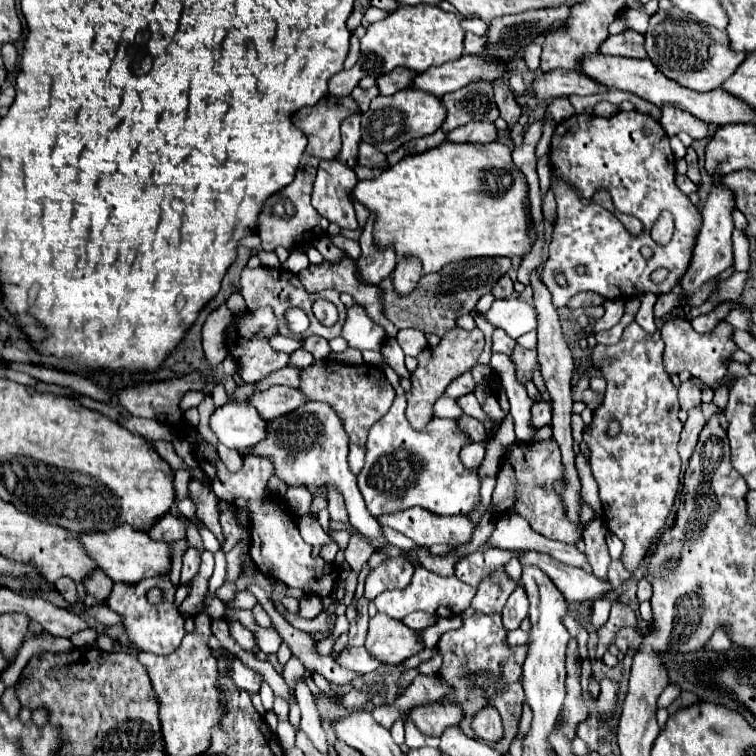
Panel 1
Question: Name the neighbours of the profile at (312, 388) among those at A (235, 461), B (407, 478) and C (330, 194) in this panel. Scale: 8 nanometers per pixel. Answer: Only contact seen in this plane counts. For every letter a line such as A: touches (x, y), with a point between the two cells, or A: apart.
A: apart
B: touches (368, 433)
C: apart

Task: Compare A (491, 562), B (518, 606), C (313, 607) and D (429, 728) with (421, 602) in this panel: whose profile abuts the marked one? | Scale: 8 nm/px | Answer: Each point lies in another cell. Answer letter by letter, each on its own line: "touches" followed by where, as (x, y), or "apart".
A: touches (464, 581)
B: apart
C: apart
D: apart

